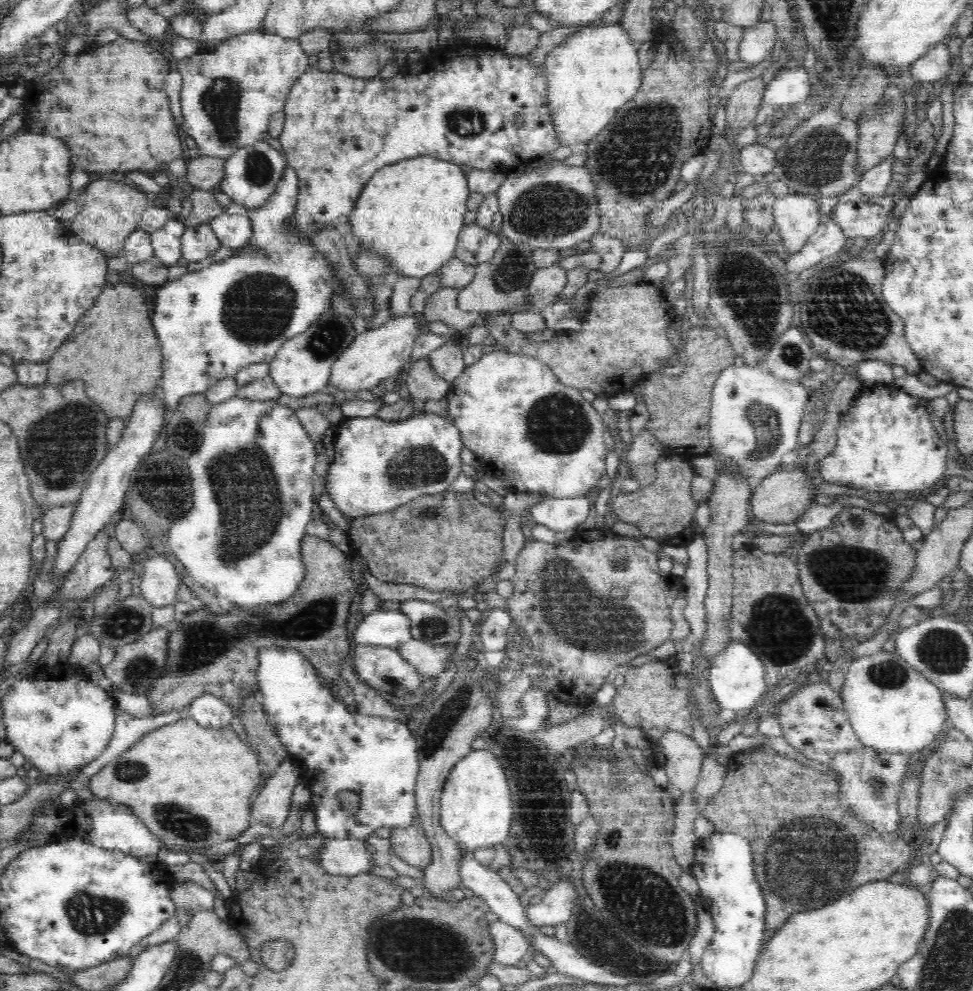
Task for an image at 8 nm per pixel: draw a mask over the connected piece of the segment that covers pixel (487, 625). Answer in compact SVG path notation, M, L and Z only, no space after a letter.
M500 608L488 609L482 618L481 641L486 651L503 650L507 646L506 630L510 628L511 618Z

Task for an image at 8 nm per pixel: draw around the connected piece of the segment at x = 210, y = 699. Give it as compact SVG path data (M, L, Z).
M200 694L189 706L188 714L198 725L206 728L224 727L234 720L232 709L213 694Z

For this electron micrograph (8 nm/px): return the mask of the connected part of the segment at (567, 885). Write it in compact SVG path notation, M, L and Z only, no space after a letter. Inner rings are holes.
M562 878L533 903L526 906L527 917L536 927L550 926L555 929L567 923L571 917L573 900L577 892L571 878Z

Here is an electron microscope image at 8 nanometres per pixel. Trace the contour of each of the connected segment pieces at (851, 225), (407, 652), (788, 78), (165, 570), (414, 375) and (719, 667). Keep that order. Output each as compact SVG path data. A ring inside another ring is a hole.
M874 195L862 201L838 204L832 219L842 225L847 238L852 241L860 236L870 239L882 230L887 230L896 198Z
M416 639L405 642L397 651L405 661L408 661L408 664L412 665L419 678L421 676L430 678L442 672L450 658L450 654L444 650L443 643L432 644Z
M788 65L780 68L763 92L761 107L754 124L763 126L764 122L782 106L806 102L809 94L809 77L810 74L804 66Z
M164 554L142 556L143 573L140 582L141 598L156 608L176 603L180 573Z
M423 357L407 367L408 377L406 386L410 397L427 400L447 401L448 392L452 388L452 383L441 379L430 365L430 359Z
M728 641L724 648L709 660L707 668L707 683L715 701L722 709L734 710L742 715L756 707L770 693L765 684L765 666L759 655L746 646L744 641Z

